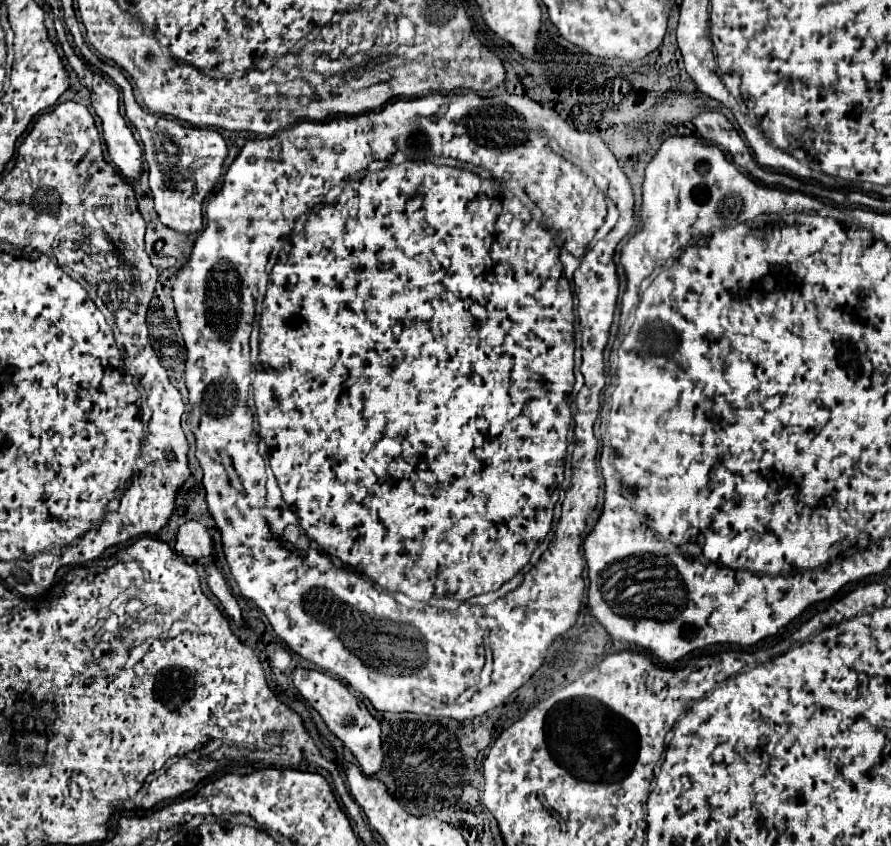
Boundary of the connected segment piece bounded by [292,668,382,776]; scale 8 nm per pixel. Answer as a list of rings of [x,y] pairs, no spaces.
[[[296,668],[292,672],[292,682],[298,688],[300,696],[322,716],[328,730],[338,736],[344,746],[354,754],[364,774],[372,776],[382,766],[382,742],[380,742],[380,724],[378,720],[368,712],[366,704],[358,700],[338,678],[328,676],[318,670],[306,670]]]

